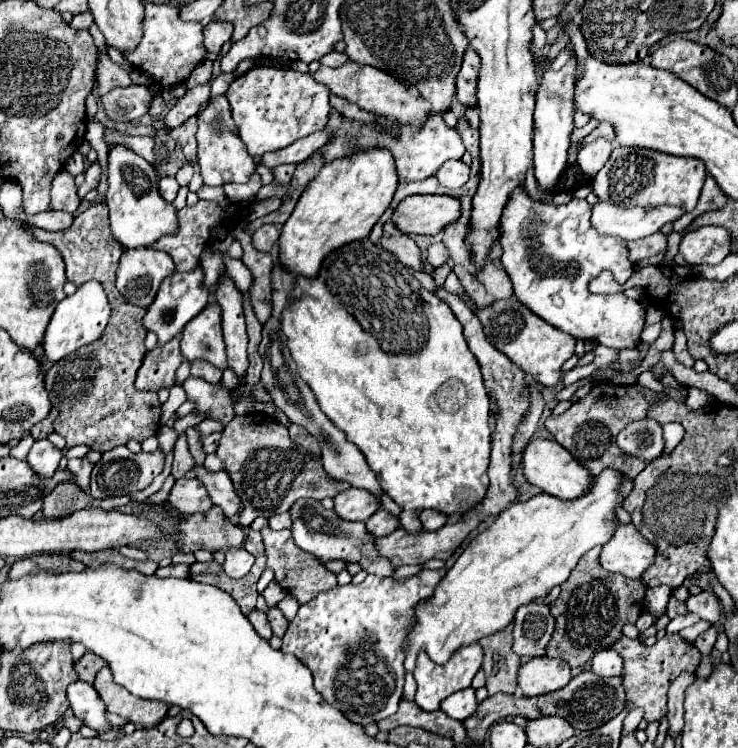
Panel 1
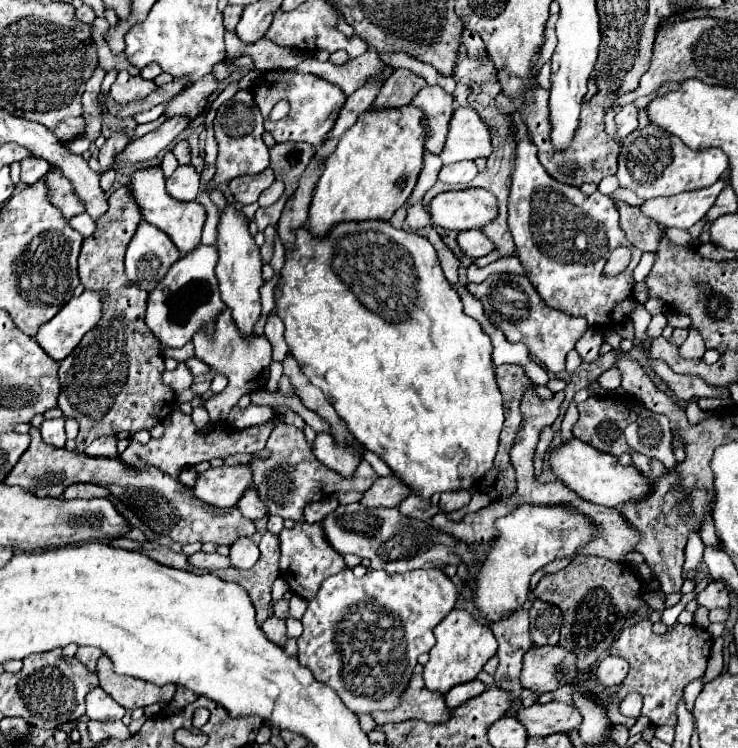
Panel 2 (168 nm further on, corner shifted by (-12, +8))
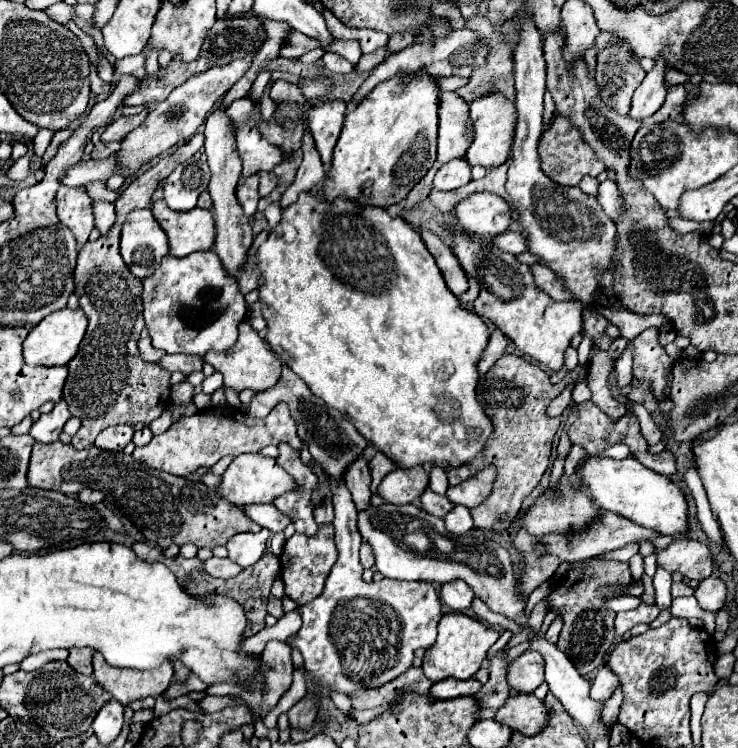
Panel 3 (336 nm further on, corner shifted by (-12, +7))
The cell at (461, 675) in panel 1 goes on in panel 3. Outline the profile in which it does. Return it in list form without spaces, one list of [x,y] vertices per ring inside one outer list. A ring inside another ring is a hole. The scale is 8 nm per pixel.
[[[456,612],[444,614],[438,624],[438,638],[436,638],[434,646],[426,650],[426,656],[424,656],[424,664],[422,664],[424,676],[430,682],[440,682],[444,678],[456,678],[456,680],[472,678],[478,672],[480,664],[484,662],[488,648],[498,638],[500,638],[500,632],[496,632],[494,628],[490,628],[474,618],[468,618],[468,616],[456,614]]]

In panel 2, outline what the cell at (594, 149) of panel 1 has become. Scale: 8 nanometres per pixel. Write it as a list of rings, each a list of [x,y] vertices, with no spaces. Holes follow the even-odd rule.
[[[628,103],[620,111],[616,111],[616,125],[620,137],[630,135],[638,127],[638,107],[634,103]]]

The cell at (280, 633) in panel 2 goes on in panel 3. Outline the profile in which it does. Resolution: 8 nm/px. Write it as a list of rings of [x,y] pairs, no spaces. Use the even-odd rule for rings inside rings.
[[[270,640],[262,652],[262,662],[264,666],[270,666],[266,670],[266,690],[262,694],[262,716],[276,706],[280,696],[290,688],[292,684],[292,656],[290,656],[290,646],[280,640]]]

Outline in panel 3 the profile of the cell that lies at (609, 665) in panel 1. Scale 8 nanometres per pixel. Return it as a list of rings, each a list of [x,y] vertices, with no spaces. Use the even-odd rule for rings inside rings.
[[[600,670],[592,682],[592,690],[590,690],[590,696],[594,700],[608,700],[612,696],[612,692],[620,686],[620,678],[612,672],[606,672],[606,670]]]

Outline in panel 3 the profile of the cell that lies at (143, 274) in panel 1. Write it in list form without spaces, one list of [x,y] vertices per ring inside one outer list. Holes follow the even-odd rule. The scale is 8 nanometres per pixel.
[[[132,210],[120,238],[120,254],[130,272],[140,280],[152,276],[168,252],[168,236],[154,220],[152,212]]]

